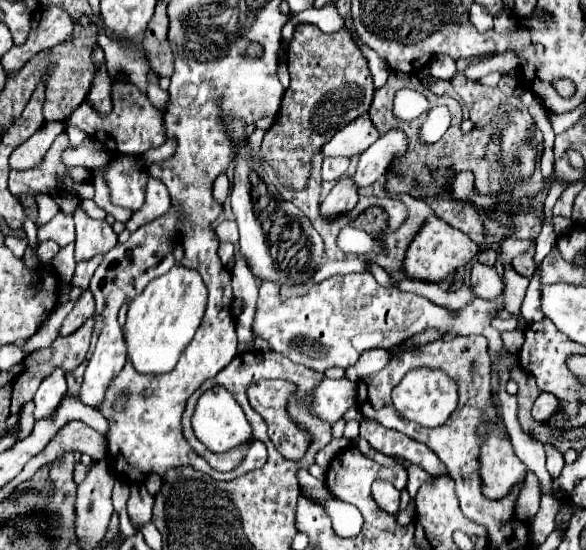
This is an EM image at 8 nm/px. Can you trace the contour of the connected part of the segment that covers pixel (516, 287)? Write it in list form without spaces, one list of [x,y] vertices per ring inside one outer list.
[[[506,266],[506,288],[504,288],[504,294],[502,294],[502,298],[504,298],[504,304],[506,304],[506,308],[514,314],[514,316],[518,316],[519,321],[524,322],[525,319],[522,316],[522,312],[520,312],[520,306],[522,306],[522,300],[524,300],[524,292],[526,292],[526,288],[528,288],[528,278],[524,278],[524,276],[520,276],[518,272],[514,272],[512,270],[512,266]]]

